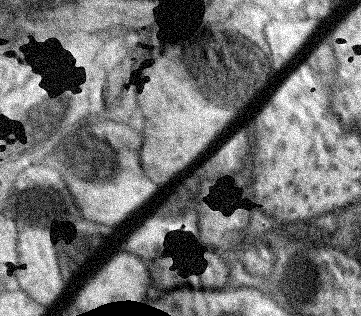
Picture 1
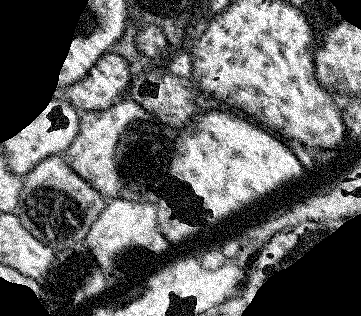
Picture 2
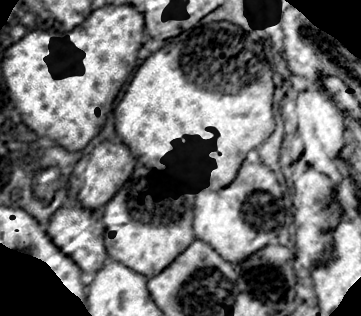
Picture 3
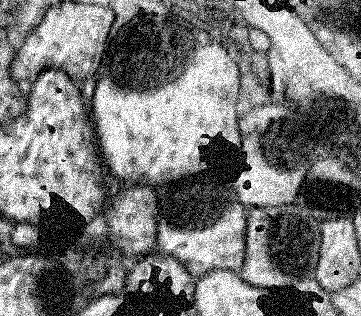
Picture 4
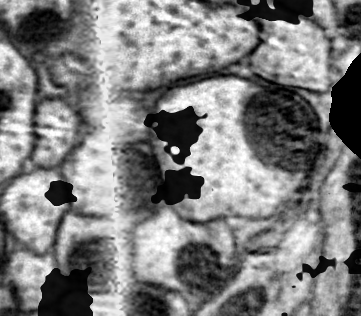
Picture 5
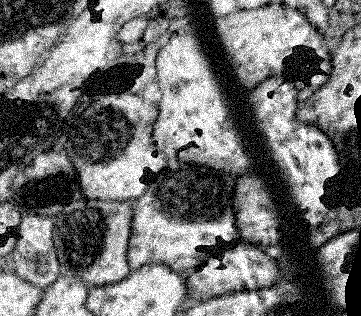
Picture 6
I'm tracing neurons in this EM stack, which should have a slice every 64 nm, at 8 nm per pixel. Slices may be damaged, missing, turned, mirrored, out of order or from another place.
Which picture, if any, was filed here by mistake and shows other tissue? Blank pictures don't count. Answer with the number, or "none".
none

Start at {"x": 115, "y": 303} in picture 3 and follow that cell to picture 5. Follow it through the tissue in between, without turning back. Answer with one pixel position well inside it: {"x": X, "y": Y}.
{"x": 30, "y": 206}

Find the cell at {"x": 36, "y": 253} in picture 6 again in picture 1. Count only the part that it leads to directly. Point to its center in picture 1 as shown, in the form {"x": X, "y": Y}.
{"x": 40, "y": 279}

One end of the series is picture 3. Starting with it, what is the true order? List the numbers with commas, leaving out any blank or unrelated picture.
3, 5, 1, 2, 4, 6

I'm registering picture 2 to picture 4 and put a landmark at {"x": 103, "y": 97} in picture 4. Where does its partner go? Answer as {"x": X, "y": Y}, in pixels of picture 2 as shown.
{"x": 288, "y": 162}

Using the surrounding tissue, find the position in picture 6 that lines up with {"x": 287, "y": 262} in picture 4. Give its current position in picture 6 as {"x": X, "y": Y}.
{"x": 86, "y": 258}

